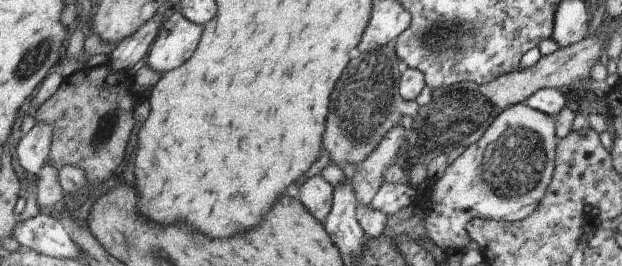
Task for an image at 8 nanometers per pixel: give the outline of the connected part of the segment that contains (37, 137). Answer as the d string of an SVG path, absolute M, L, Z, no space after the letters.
M36 123L30 133L22 137L18 143L18 161L30 173L38 175L42 167L50 161L50 147L52 147L54 127L48 123Z

